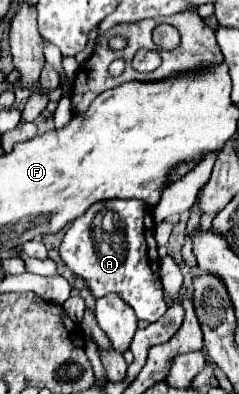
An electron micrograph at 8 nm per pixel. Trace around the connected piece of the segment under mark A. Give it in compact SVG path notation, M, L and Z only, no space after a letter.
M139 199L101 201L89 207L89 211L67 229L59 255L73 273L87 281L95 299L107 293L119 293L133 307L137 319L153 323L167 309L161 291L159 255L153 229L153 213L147 207L145 223L145 203Z

